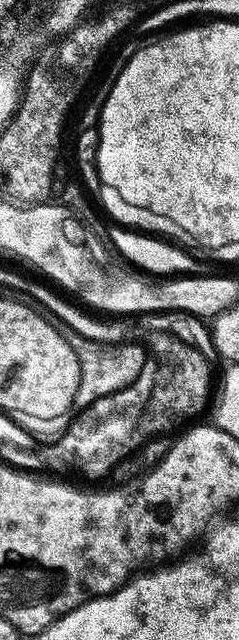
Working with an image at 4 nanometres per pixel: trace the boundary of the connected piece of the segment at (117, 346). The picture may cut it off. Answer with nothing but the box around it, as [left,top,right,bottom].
[50,318,148,410]

